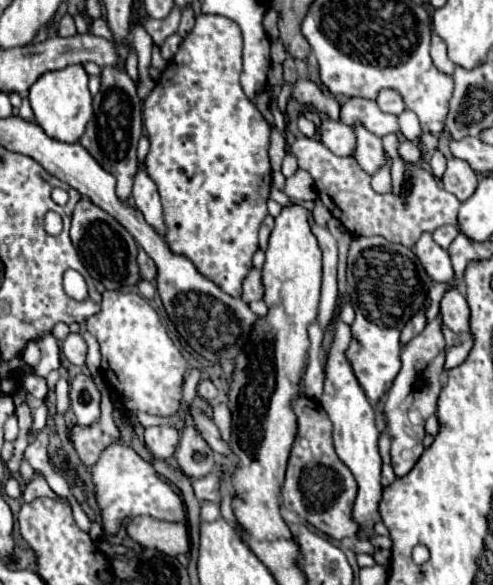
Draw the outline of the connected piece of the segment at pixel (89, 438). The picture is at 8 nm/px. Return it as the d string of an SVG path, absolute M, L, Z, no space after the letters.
M94 377L94 383L102 393L100 417L92 425L74 425L72 431L70 431L72 445L74 445L76 453L80 455L82 463L86 467L96 465L102 451L108 445L116 443L118 437L120 437L120 429L118 429L118 425L116 425L113 418L114 403L110 399L110 391L108 391L108 387L104 385L104 381L100 377Z

